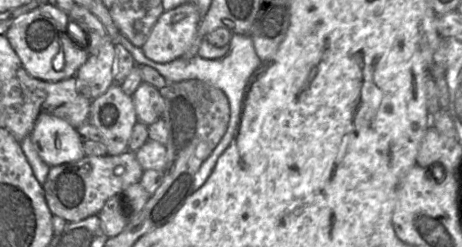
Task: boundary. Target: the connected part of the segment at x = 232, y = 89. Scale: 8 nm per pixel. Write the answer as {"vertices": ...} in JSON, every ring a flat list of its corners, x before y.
{"vertices":[[119,33,115,38,115,43,121,44,127,49,127,51,134,58,136,65,147,65,154,68,166,79,167,84,189,79,199,79,219,88,227,96,230,106,230,120,222,139,214,148,210,156,202,163,199,170,194,176,194,180,192,183,192,191,198,190,211,174,219,156,225,151,225,149,229,146,231,140,233,139,239,122,241,106,243,102,244,87,251,74,262,63,261,59,255,52,251,38,248,34,232,34,229,41,229,52,225,57,220,59,203,59,196,55,189,60,177,58,168,63,157,63,150,60,144,55,141,48,133,45,121,33]]}

